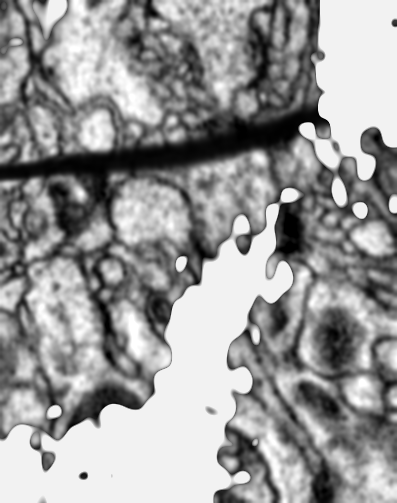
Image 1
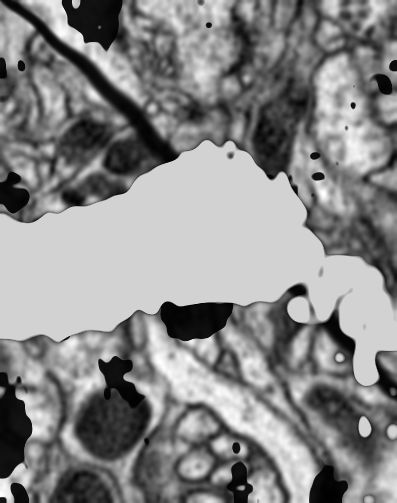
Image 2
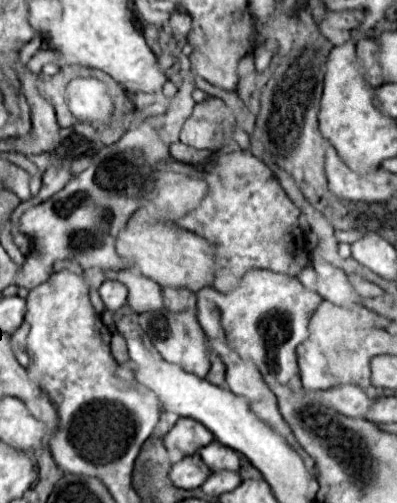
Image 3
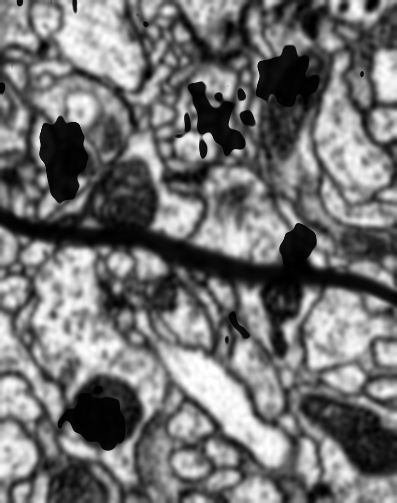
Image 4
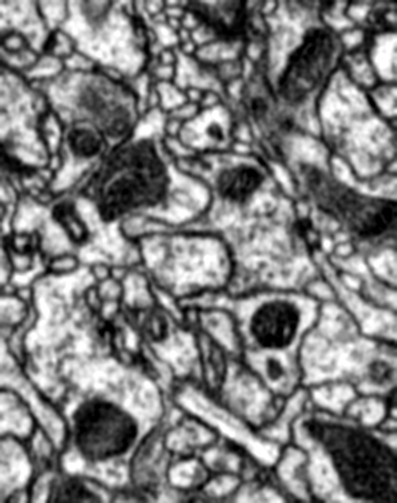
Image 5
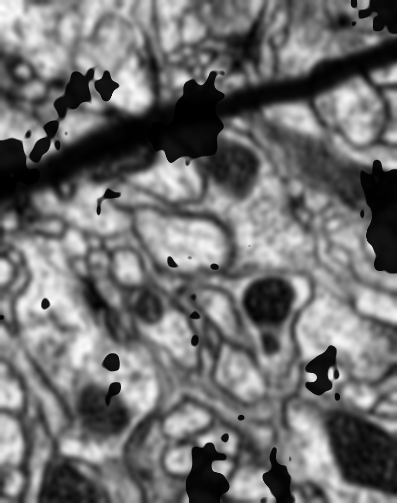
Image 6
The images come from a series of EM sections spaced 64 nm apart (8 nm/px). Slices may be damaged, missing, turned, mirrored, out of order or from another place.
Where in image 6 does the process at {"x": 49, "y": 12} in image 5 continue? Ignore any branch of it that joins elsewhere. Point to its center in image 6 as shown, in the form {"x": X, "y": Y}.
{"x": 69, "y": 31}

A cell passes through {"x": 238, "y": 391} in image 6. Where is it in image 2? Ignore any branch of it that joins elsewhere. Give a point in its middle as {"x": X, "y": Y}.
{"x": 253, "y": 364}

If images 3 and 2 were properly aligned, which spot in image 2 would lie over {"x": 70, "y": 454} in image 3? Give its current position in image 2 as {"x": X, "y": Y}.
{"x": 78, "y": 445}

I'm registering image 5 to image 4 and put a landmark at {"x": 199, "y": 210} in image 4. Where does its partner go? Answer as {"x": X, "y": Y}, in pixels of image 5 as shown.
{"x": 204, "y": 190}

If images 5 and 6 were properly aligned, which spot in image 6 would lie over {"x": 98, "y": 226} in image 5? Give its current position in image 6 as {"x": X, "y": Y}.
{"x": 87, "y": 188}

